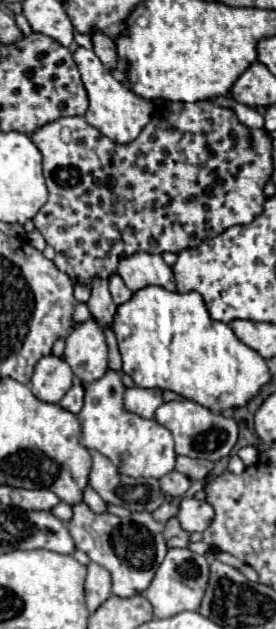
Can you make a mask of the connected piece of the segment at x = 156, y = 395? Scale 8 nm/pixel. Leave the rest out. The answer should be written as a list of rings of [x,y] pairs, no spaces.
[[[128,388],[124,394],[124,406],[128,412],[134,412],[142,418],[154,418],[156,408],[162,404],[162,390],[160,388],[152,388],[152,390],[144,390],[144,388]]]

